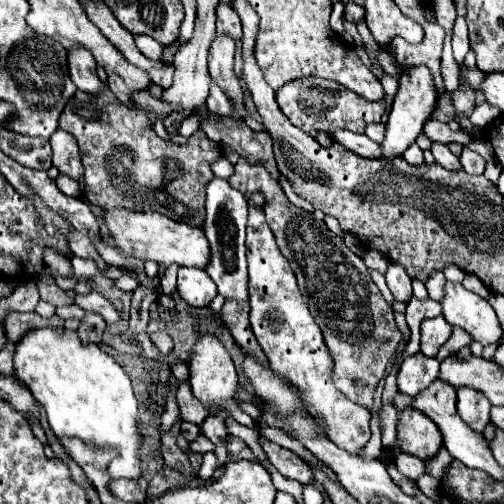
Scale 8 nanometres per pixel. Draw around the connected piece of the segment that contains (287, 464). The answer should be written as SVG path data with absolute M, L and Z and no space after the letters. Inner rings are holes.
M259 438L259 444L261 448L265 450L265 454L269 456L271 464L285 476L285 478L291 478L291 480L297 480L301 484L307 484L313 480L313 470L311 466L299 458L297 454L273 444L273 442L267 442L265 438Z

